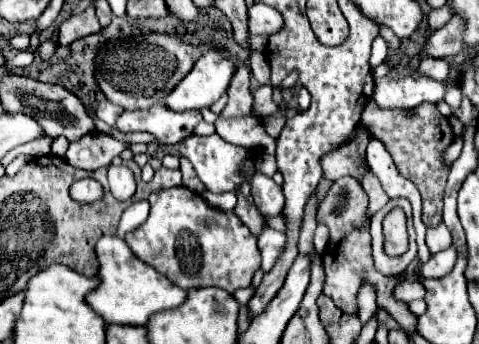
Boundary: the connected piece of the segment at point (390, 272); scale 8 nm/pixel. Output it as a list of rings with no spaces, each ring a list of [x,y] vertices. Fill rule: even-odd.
[[[403,198],[399,200],[389,200],[379,212],[375,212],[373,220],[371,220],[371,236],[373,236],[373,260],[375,260],[375,268],[385,274],[385,276],[395,276],[401,274],[417,256],[417,244],[415,244],[415,232],[413,232],[413,220],[411,220],[411,204]],[[393,208],[407,208],[407,222],[409,222],[409,250],[399,256],[399,258],[389,258],[383,252],[383,236],[381,236],[381,220],[385,218],[385,214]]]

